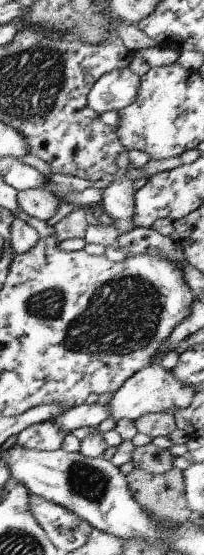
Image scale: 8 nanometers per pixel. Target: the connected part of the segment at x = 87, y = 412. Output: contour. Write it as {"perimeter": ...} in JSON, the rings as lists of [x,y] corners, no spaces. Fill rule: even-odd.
{"perimeter":[[[92,399],[79,406],[72,406],[64,410],[64,413],[53,418],[51,422],[58,424],[65,433],[70,433],[72,429],[77,427],[93,427],[96,429],[100,422],[108,418],[110,418],[109,403],[100,405]]]}

